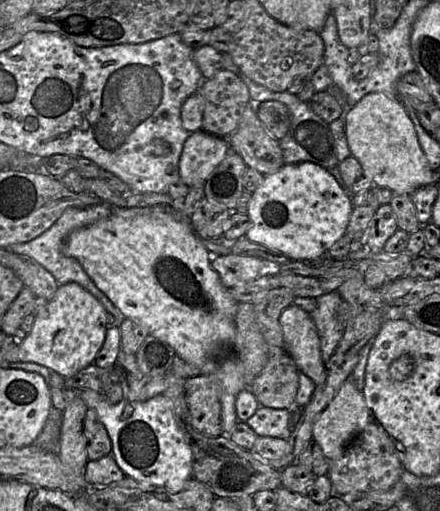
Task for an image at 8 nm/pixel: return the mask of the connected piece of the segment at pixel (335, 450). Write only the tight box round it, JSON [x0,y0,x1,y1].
[313,377,370,460]

